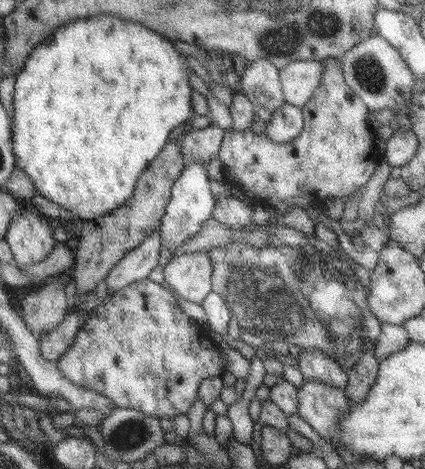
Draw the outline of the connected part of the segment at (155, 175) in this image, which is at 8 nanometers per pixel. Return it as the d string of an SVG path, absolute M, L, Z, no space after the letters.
M181 137L171 140L155 157L154 161L139 177L132 197L117 210L91 221L85 221L83 233L79 237L79 247L75 249L75 263L72 267L72 278L76 283L75 303L72 307L82 308L81 294L95 289L99 281L106 279L111 268L127 253L137 247L145 237L161 225L161 217L171 198L175 180L183 171L181 156Z

